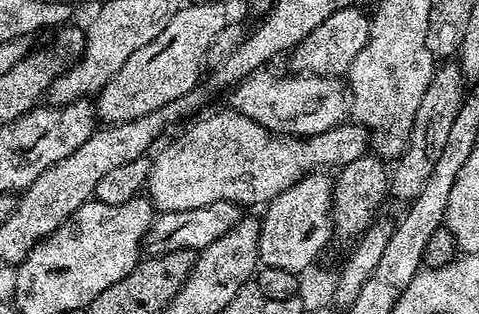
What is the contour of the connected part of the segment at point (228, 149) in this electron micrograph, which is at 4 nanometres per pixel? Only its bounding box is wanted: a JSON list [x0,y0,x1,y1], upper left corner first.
[144,110,364,212]

